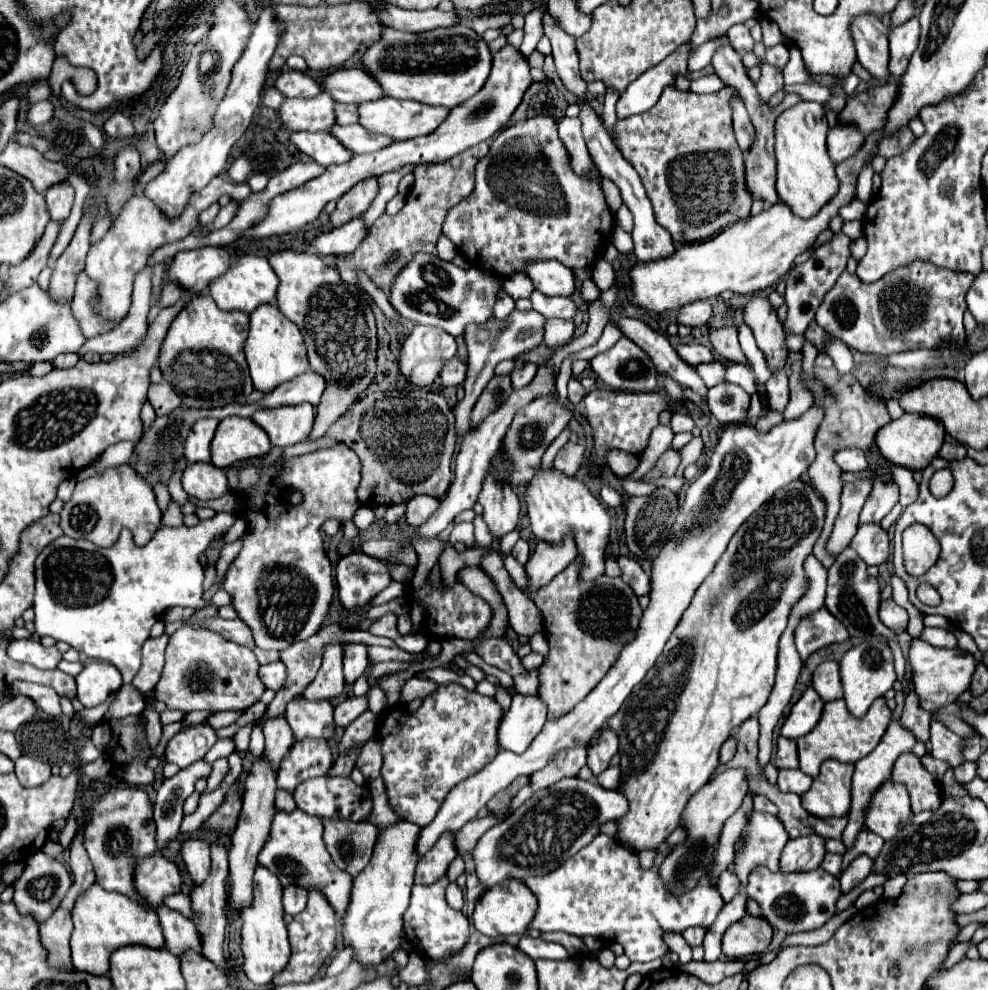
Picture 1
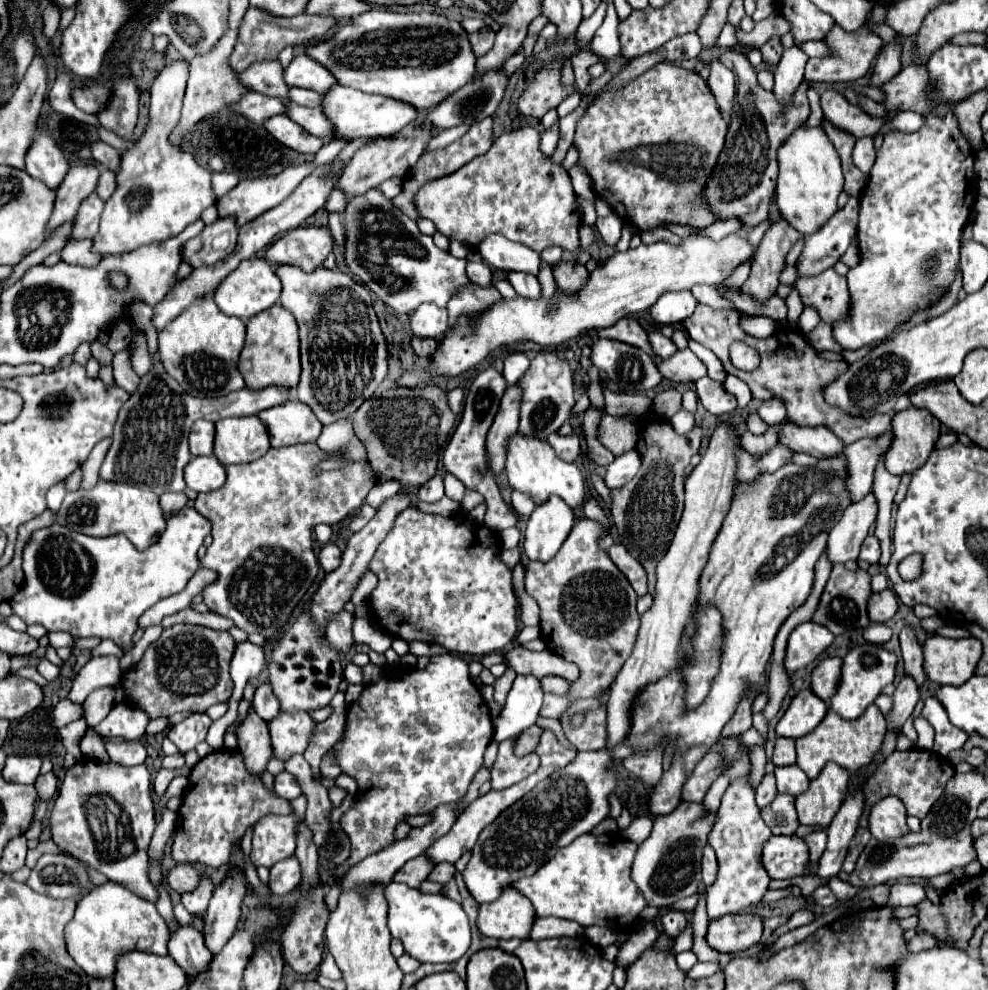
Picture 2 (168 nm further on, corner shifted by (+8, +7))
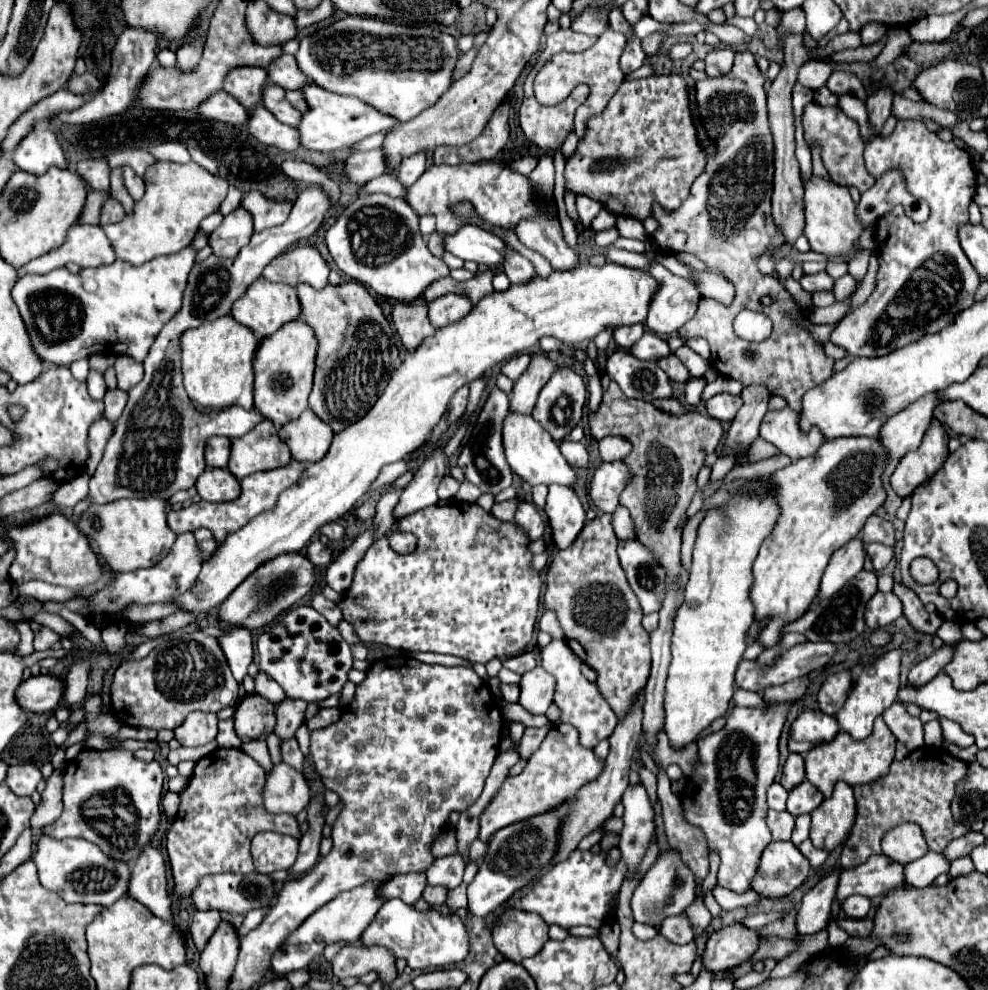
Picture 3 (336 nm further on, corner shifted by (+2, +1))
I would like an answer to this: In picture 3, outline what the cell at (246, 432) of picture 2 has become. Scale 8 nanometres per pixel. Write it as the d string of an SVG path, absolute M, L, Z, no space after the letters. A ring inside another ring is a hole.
M261 421L249 433L233 441L233 453L229 459L229 471L241 479L257 471L269 471L289 465L293 455L289 447L279 439L271 421Z

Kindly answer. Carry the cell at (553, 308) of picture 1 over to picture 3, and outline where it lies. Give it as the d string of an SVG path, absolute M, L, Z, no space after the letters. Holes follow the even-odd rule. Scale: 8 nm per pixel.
M509 249L503 261L503 271L505 275L511 279L511 283L521 283L521 281L529 281L529 277L535 275L533 265L529 263L527 257L523 257L521 253L517 253L515 249Z

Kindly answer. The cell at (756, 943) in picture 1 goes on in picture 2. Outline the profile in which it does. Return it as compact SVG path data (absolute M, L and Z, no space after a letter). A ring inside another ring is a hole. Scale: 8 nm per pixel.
M727 915L709 923L707 943L719 953L739 953L761 941L761 917Z

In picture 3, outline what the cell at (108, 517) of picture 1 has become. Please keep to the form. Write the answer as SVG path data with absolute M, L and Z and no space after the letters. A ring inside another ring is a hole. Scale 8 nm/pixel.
M119 499L107 505L91 505L81 521L77 523L79 531L93 537L99 543L99 551L105 557L107 565L115 573L137 571L141 567L153 567L159 563L171 549L175 533L167 525L167 511L163 499Z

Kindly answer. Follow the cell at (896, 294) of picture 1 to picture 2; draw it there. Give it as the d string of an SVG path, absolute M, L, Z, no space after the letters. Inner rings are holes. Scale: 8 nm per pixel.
M827 269L815 279L799 279L795 289L799 291L803 305L817 309L819 317L827 325L833 327L835 323L849 319L851 295L847 279L835 273L835 269Z

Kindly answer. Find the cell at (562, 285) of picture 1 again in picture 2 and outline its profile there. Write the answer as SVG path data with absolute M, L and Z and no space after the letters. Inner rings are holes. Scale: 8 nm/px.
M501 235L483 239L479 253L487 265L501 271L523 271L535 277L541 271L541 255L537 251L531 251L531 247L523 243L503 239Z

